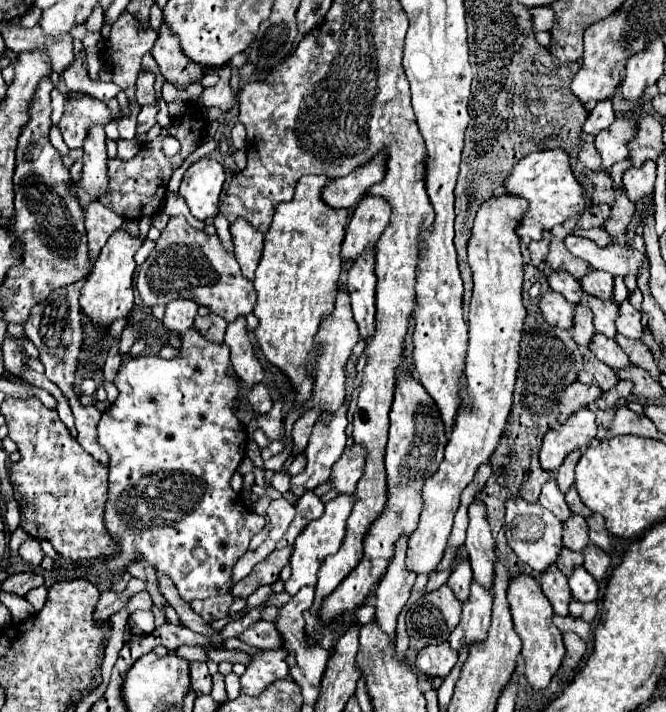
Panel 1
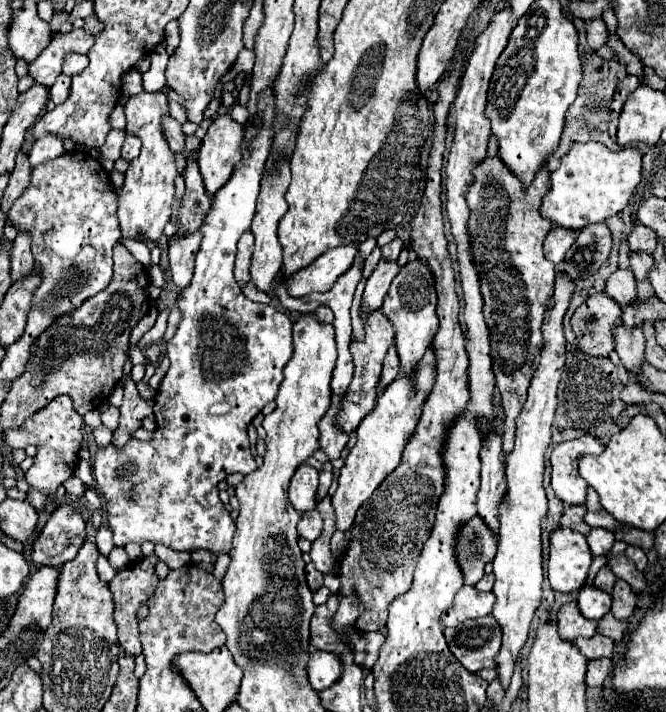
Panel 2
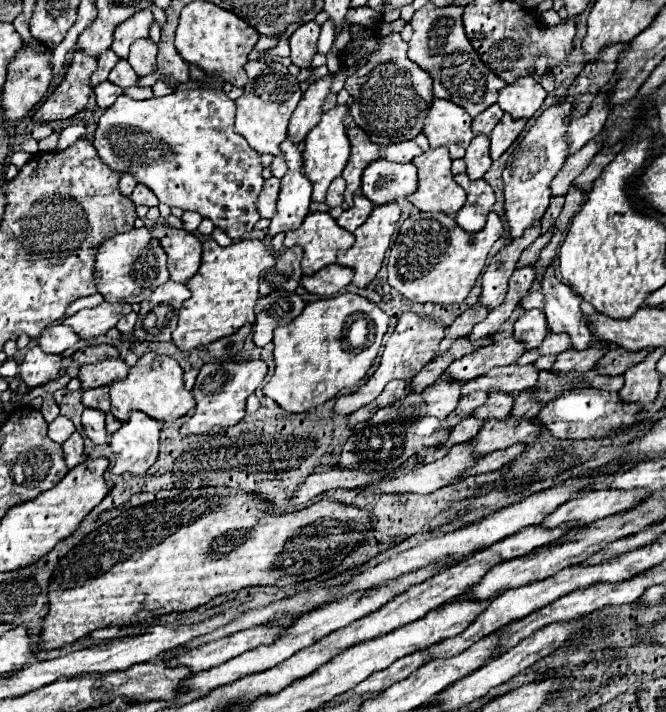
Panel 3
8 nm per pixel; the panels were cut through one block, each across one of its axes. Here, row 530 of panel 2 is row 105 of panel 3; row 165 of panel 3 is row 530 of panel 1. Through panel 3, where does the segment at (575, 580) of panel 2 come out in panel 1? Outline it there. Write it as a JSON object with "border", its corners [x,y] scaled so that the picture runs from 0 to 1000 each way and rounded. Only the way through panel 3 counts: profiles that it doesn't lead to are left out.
{"border":[[[769,699],[760,705],[760,758],[763,767],[778,778],[778,784],[805,803],[820,803],[820,798],[838,789],[844,764],[844,733],[811,708],[796,708],[784,699]]]}

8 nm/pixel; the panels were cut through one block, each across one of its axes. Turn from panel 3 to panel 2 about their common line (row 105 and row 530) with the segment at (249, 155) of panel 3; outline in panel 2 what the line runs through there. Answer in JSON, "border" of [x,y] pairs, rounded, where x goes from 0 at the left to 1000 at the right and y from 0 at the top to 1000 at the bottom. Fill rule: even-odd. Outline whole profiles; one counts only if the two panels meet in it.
{"border":[[[399,126],[390,135],[387,152],[393,157],[396,174],[378,199],[366,197],[360,230],[351,236],[351,244],[339,256],[339,261],[321,272],[318,292],[300,317],[303,343],[294,360],[291,390],[264,424],[276,447],[267,455],[264,472],[249,483],[255,517],[234,553],[231,584],[237,601],[231,604],[228,618],[198,618],[183,632],[177,632],[168,624],[159,626],[159,621],[168,618],[168,604],[156,598],[141,604],[141,615],[150,629],[141,646],[141,671],[147,688],[162,705],[162,739],[171,744],[174,767],[189,767],[192,761],[213,764],[216,758],[225,758],[231,764],[243,761],[261,772],[282,775],[306,770],[321,778],[330,778],[348,770],[348,750],[354,739],[345,719],[327,702],[327,677],[351,663],[375,666],[378,660],[384,660],[384,646],[375,635],[369,601],[402,565],[414,562],[417,542],[426,531],[423,517],[438,503],[438,452],[432,449],[432,444],[402,427],[372,421],[348,385],[354,340],[378,315],[393,236],[405,216],[405,194],[411,174],[411,126]],[[189,652],[198,652],[201,663],[177,660]]]}

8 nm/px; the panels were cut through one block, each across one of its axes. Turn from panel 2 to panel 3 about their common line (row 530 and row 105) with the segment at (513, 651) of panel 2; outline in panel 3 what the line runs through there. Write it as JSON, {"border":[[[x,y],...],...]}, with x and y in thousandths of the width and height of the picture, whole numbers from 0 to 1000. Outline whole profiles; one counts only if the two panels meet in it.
{"border":[[[784,107],[748,129],[748,149],[772,169],[799,166],[820,135],[823,129],[799,107]]]}

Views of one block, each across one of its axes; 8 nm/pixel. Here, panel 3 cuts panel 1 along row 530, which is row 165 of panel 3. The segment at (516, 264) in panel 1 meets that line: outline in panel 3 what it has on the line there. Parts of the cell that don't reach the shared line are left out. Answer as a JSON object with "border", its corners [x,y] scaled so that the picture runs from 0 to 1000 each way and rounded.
{"border":[[[670,208],[640,211],[619,228],[628,236],[628,264],[610,275],[631,298],[667,298],[682,303],[700,284],[700,270],[679,253],[679,222]]]}

